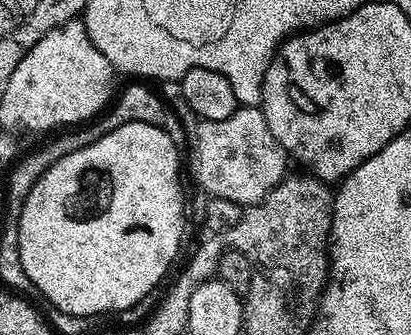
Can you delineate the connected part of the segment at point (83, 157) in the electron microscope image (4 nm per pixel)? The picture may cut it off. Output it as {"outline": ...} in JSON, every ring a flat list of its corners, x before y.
{"outline":[[126,123,109,133,105,133,97,141,85,145,85,149,77,149,77,153,69,153,69,157,61,157,57,165,49,168,39,178,37,185,29,189,29,197,25,197,25,205,19,218,19,252,21,265,29,277,32,288,40,291,52,304,56,311,67,315,90,315,98,317,106,311,122,313,137,305,152,294,151,290,162,281,179,251,179,242,183,239,183,187,179,184,180,148,175,146,175,140,170,131,148,123]]}

